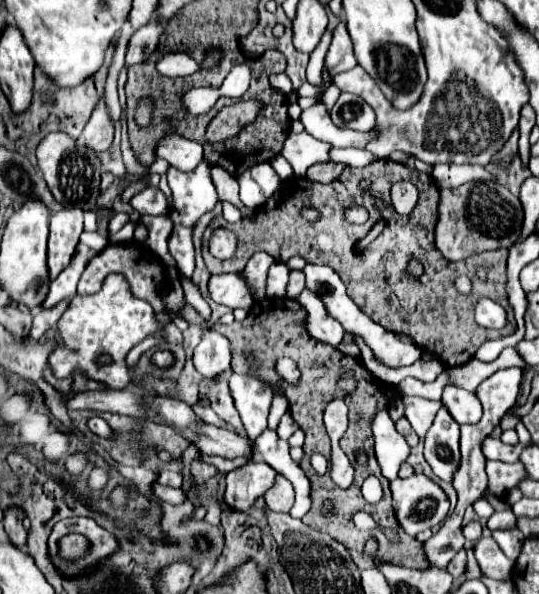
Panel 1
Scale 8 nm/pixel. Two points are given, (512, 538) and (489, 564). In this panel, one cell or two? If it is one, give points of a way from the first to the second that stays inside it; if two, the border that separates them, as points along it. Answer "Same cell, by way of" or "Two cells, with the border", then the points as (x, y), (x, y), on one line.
Two cells, with the border (491, 537), (498, 543), (498, 546), (502, 549), (502, 552), (511, 561), (514, 562)

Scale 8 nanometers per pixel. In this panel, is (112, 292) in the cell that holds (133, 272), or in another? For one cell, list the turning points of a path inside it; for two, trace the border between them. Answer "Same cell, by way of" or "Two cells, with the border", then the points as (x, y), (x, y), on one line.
Two cells, with the border (77, 293), (82, 296), (97, 294), (110, 274), (119, 274), (125, 278), (133, 295), (149, 302), (153, 306), (155, 313)

